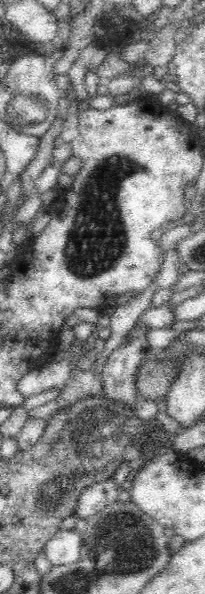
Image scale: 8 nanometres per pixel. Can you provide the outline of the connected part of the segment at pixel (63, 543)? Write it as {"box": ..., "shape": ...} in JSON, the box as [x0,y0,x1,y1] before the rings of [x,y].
{"box":[44,529,80,567],"shape":[[[76,529],[59,530],[44,546],[44,553],[52,567],[64,566],[79,559],[80,539]]]}

